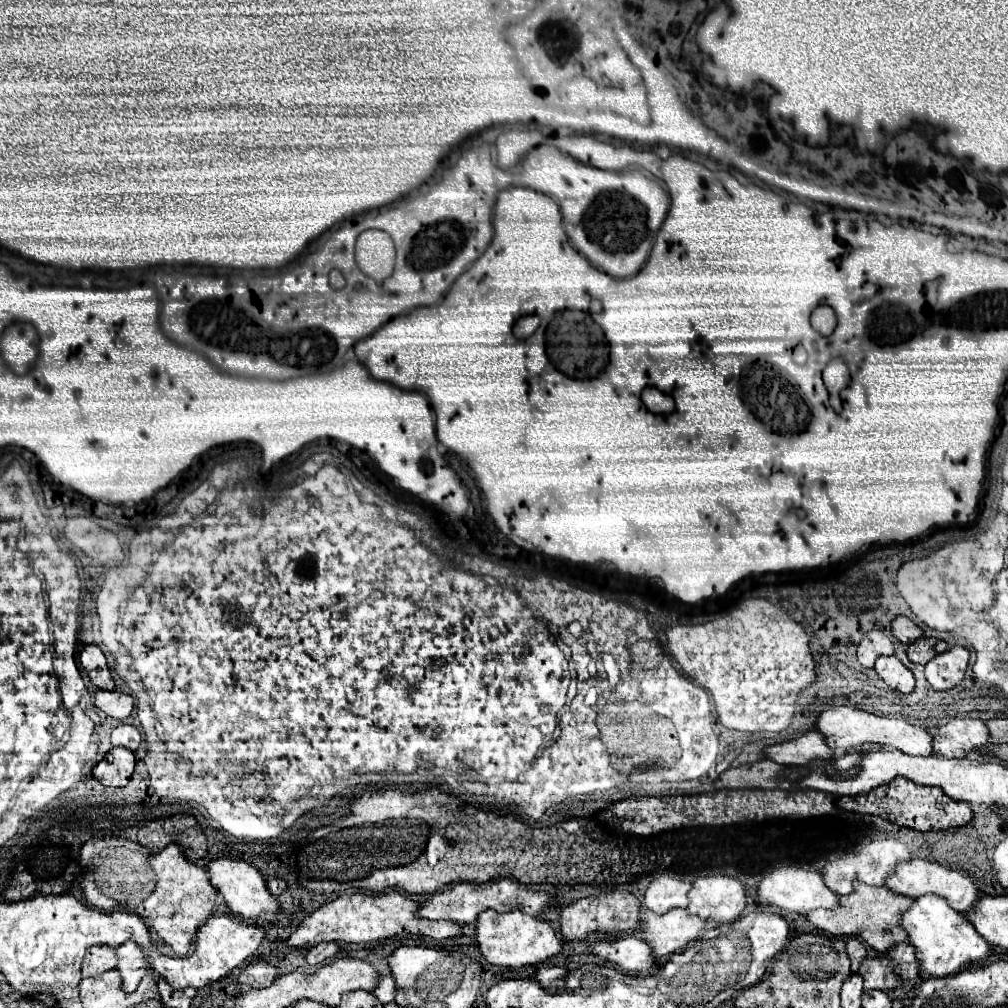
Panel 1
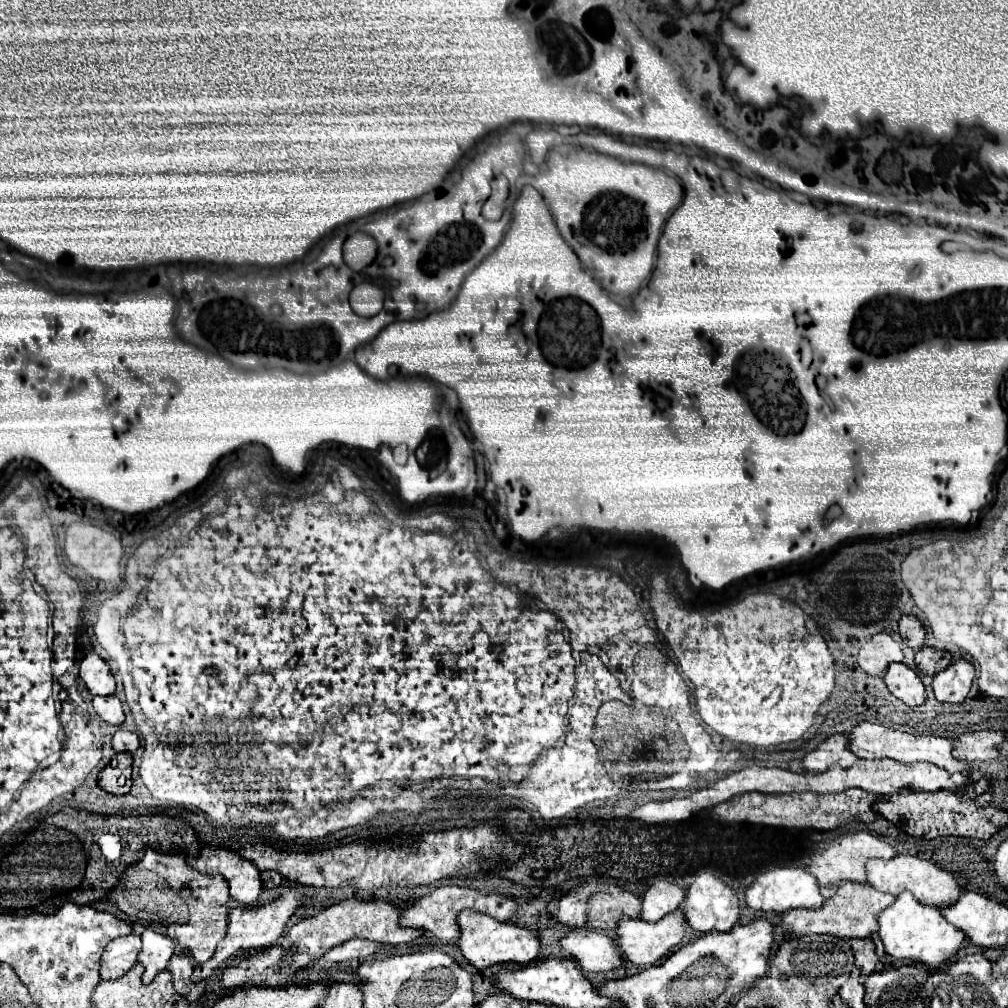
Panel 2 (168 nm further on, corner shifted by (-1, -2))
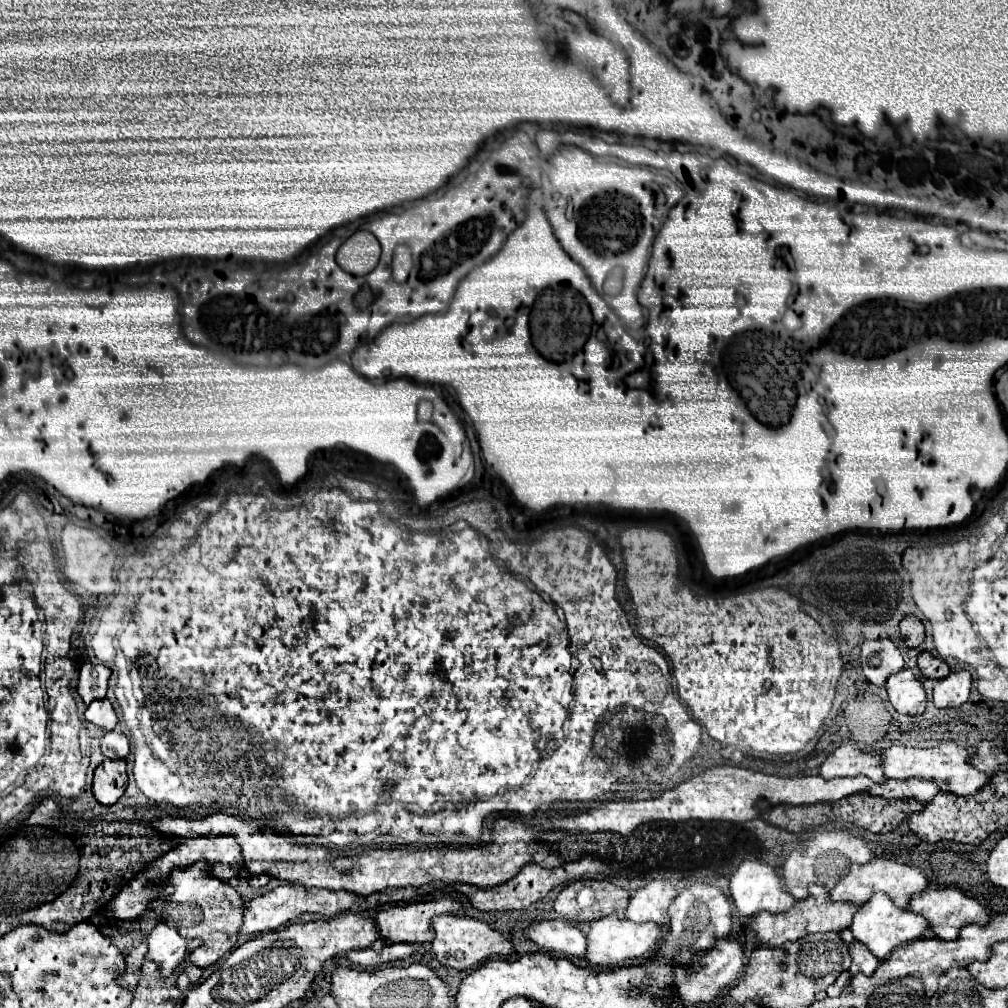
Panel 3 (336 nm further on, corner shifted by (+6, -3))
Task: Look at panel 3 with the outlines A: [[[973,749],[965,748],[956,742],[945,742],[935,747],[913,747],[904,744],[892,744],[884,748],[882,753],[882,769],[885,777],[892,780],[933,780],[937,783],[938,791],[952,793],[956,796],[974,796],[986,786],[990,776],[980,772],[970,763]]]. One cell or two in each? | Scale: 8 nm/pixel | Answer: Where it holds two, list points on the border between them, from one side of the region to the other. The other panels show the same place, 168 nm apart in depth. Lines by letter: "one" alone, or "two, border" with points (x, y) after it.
A: one

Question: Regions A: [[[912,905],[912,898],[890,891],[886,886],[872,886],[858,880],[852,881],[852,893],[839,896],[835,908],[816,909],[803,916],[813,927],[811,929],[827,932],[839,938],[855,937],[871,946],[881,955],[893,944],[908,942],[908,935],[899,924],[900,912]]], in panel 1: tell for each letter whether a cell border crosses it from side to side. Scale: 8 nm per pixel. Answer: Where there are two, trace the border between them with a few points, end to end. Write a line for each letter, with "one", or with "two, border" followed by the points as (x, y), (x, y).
A: one

